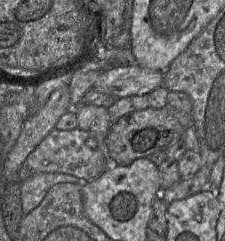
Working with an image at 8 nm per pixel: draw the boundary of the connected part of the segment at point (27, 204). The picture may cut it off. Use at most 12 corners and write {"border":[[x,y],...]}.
{"border":[[39,172],[21,184],[23,214],[36,208],[62,182],[82,182],[65,173]]}

